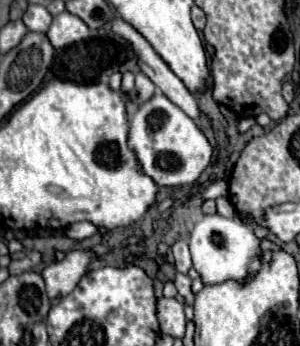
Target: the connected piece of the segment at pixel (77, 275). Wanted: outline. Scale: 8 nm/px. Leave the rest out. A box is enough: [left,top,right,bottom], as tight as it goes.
[42,251,90,301]

